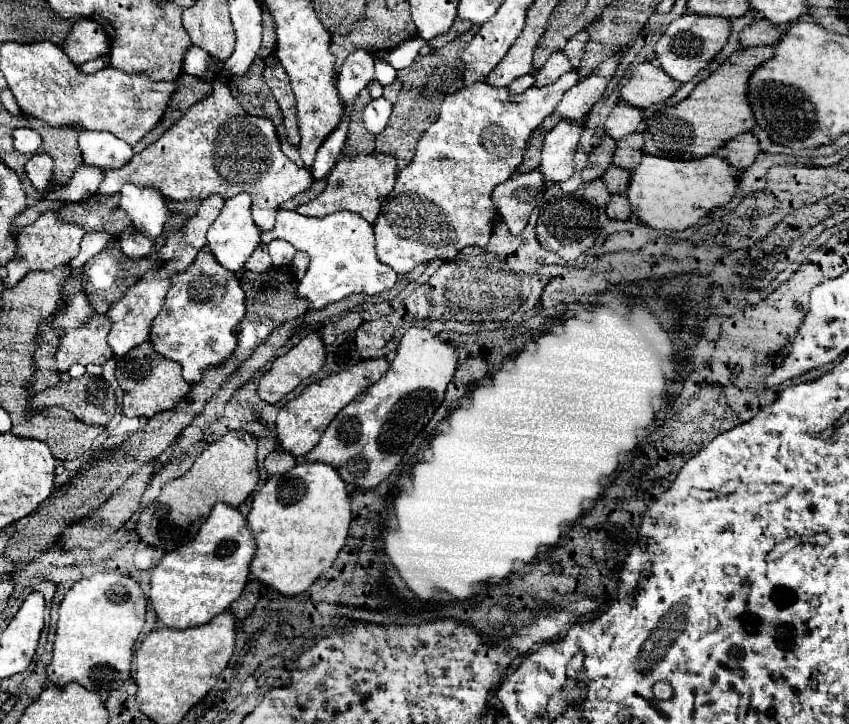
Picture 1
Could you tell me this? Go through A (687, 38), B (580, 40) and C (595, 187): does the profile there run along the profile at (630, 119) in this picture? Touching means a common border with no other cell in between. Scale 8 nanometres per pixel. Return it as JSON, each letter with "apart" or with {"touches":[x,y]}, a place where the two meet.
{"A":"apart","B":"apart","C":"apart"}

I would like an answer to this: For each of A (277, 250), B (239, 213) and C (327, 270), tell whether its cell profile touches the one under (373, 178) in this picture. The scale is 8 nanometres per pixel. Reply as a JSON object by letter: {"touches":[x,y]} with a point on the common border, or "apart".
{"A":"apart","B":"apart","C":{"touches":[333,213]}}

